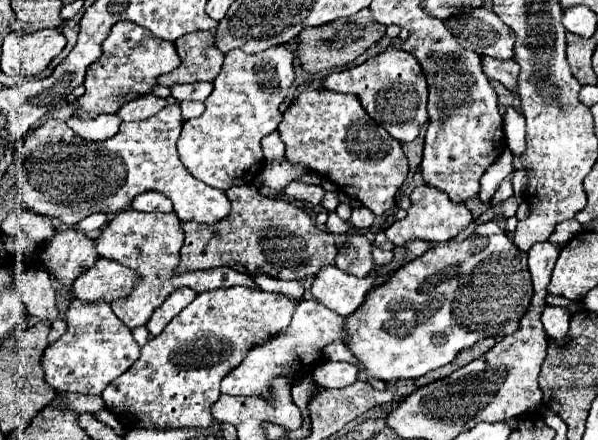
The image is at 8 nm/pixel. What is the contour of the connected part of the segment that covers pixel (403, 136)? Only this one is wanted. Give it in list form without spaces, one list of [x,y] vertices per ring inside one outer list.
[[[388,47],[376,57],[370,57],[358,67],[330,73],[324,79],[324,87],[330,91],[340,91],[340,93],[350,91],[358,95],[368,115],[400,143],[414,141],[420,133],[420,127],[428,121],[428,113],[426,113],[428,87],[422,69],[414,59],[414,55],[394,47]]]

